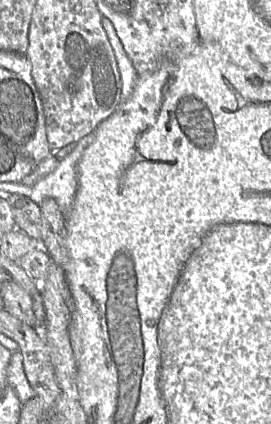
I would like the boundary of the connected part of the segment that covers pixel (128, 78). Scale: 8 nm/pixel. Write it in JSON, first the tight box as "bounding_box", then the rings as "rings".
{"bounding_box":[101,17,138,103],"rings":[[[102,17],[101,24],[113,48],[121,77],[120,103],[126,102],[133,94],[138,74],[128,58],[112,22],[108,18]]]}

